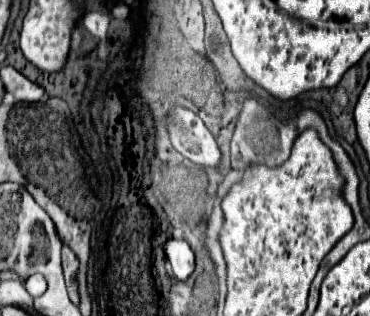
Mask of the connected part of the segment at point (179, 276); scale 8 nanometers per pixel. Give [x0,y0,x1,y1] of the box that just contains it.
[164,238,194,280]

